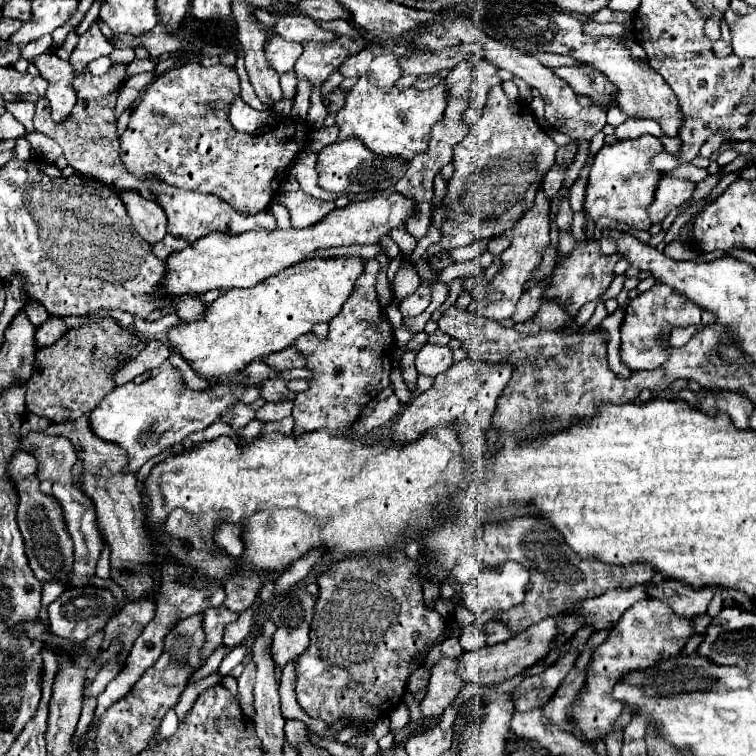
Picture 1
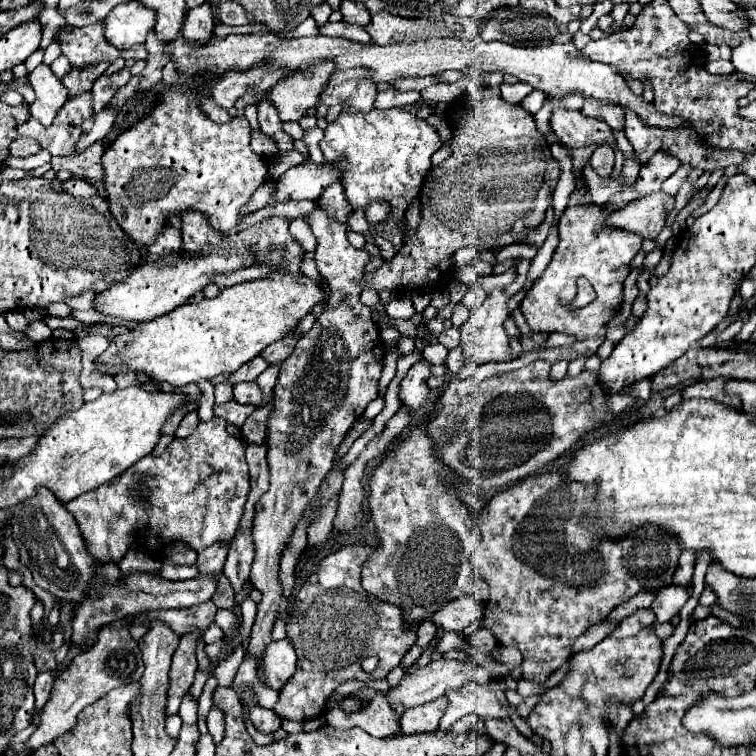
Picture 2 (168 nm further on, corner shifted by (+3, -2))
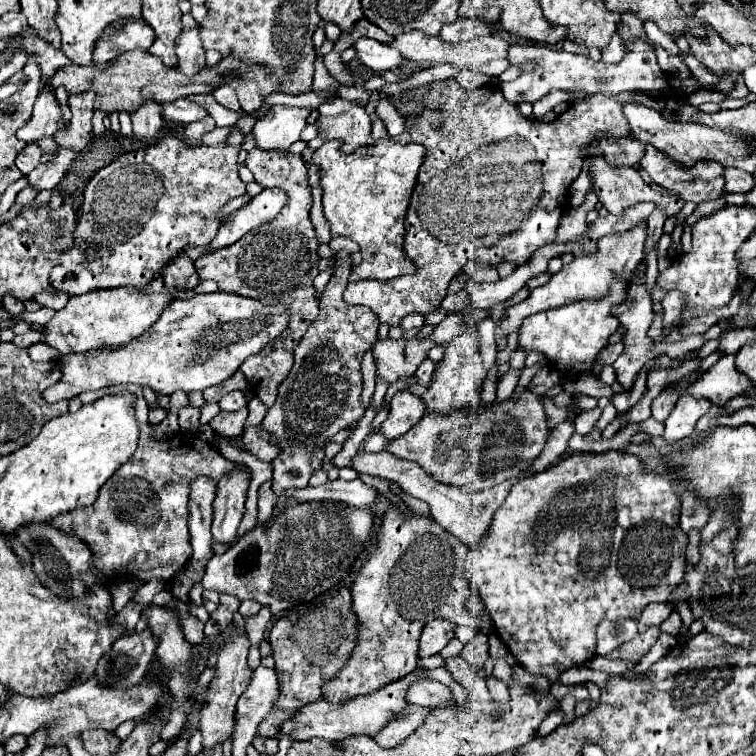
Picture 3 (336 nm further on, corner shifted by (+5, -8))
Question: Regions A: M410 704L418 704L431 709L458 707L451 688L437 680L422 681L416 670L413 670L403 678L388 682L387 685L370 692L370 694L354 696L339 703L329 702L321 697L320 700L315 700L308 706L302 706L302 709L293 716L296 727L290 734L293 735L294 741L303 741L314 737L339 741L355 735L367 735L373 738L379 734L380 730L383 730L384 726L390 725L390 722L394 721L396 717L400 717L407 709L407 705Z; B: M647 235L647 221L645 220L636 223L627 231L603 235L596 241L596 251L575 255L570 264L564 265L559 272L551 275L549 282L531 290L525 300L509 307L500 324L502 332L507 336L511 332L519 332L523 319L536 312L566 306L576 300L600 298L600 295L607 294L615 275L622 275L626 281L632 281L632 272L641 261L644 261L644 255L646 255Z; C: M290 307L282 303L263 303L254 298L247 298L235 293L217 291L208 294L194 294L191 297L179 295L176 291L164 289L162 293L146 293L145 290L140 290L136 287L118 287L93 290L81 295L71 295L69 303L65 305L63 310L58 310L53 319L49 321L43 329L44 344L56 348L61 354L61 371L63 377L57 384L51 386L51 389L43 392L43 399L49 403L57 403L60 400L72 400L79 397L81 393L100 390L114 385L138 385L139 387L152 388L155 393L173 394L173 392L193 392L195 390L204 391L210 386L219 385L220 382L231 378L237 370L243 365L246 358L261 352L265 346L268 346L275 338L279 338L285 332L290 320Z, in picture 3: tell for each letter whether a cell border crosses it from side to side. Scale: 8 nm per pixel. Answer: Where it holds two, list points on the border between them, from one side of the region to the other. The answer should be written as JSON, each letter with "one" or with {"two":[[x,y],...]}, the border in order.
{"A":{"two":[[420,680],[415,682],[406,694],[409,704]]},"B":"one","C":{"two":[[179,296],[143,333],[128,342],[103,345],[89,351],[62,356]]}}

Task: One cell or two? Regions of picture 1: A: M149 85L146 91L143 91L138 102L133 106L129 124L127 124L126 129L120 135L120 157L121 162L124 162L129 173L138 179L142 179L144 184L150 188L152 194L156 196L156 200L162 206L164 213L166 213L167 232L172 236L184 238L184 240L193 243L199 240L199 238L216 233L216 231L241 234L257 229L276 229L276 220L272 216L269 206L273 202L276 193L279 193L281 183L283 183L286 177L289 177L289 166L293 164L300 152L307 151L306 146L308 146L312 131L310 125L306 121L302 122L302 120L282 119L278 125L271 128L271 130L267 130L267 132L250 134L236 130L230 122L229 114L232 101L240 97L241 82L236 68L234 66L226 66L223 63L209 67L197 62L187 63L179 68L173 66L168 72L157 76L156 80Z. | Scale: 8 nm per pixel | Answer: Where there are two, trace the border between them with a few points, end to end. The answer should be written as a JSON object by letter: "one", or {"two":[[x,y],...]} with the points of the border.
{"A":{"two":[[141,178],[158,177],[164,182],[185,189],[214,194],[242,212],[268,209]]}}

